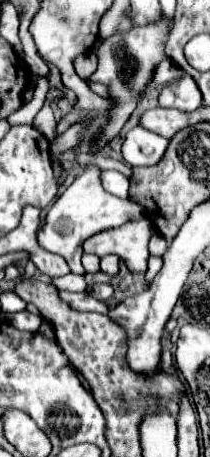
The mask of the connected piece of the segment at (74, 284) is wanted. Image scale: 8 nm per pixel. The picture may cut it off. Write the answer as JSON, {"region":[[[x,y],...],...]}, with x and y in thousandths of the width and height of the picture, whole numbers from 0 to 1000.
{"region":[[[329,597],[300,606],[248,611],[248,619],[281,632],[329,639],[400,639],[414,621],[400,604]]]}

